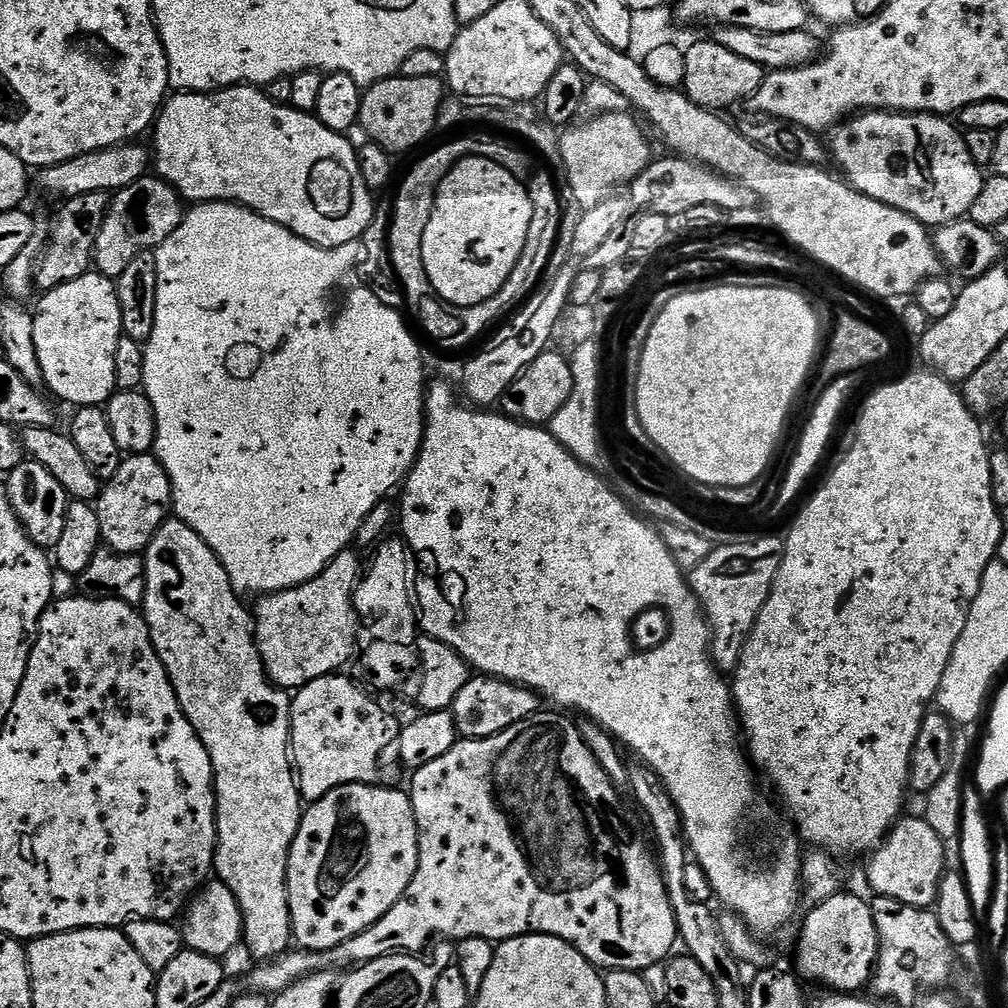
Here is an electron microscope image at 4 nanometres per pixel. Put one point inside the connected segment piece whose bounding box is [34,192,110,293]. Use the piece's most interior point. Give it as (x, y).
(71, 249)

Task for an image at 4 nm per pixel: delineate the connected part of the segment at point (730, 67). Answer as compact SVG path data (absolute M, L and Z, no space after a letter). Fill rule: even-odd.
M712 38L687 45L684 48L684 57L686 78L682 91L699 108L724 110L720 108L728 108L747 96L755 97L766 75L766 69L758 66L758 62L750 62L750 58L741 58L740 55L734 54L734 50L726 50L726 46L716 43Z

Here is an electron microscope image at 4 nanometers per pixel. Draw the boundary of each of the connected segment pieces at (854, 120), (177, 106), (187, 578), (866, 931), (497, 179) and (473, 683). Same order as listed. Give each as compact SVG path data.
M865 110L831 129L830 156L840 163L843 179L857 192L909 212L925 226L951 224L967 217L974 198L984 185L986 176L966 146L961 129L951 119L931 114L909 114L891 110Z
M238 84L231 88L217 88L211 92L177 91L165 99L155 121L151 133L151 151L154 153L154 172L161 180L172 185L181 197L188 202L235 202L245 208L264 216L267 220L278 222L284 228L289 228L302 239L309 240L323 248L337 248L346 242L354 242L363 237L363 232L372 224L372 200L374 193L366 186L360 169L360 157L357 149L352 149L347 135L322 126L322 122L311 112L300 112L286 104L279 104L268 97L267 91L250 84Z
M169 518L156 531L156 537L148 543L144 557L144 581L146 590L144 591L144 603L142 605L142 615L145 624L150 630L150 638L162 666L168 671L170 682L174 686L174 694L202 746L212 759L212 778L216 790L216 862L214 865L215 875L218 880L225 884L233 892L238 906L241 908L243 916L243 939L242 944L248 947L250 955L256 962L267 962L275 960L276 957L284 955L289 951L293 943L292 919L290 918L290 902L288 901L288 855L292 849L294 838L300 829L300 818L302 815L302 797L300 789L296 783L294 771L294 761L290 755L290 741L292 738L292 696L285 689L277 688L268 674L264 670L264 663L260 657L260 651L256 645L256 634L254 631L254 616L251 611L244 609L244 604L239 595L234 590L230 582L230 574L222 566L220 559L206 546L206 542L190 526L186 526L181 520Z
M837 894L815 905L809 912L812 913L805 918L804 925L800 928L800 941L796 944L795 971L808 980L821 980L822 983L829 984L832 987L829 989L840 994L856 994L864 990L860 988L867 984L869 987L876 970L876 956L880 953L880 939L874 926L871 903L860 896Z
M467 156L458 161L436 191L434 210L430 222L426 222L426 234L422 238L420 261L437 296L453 308L473 308L497 299L511 271L522 258L531 219L532 201L527 187L505 168L481 156Z
M480 674L475 678L469 678L466 686L458 690L458 698L454 698L450 711L456 723L456 731L461 737L485 740L502 734L523 720L533 719L537 715L536 703L538 697L529 688L521 688L519 684L510 684L506 680L497 680Z

